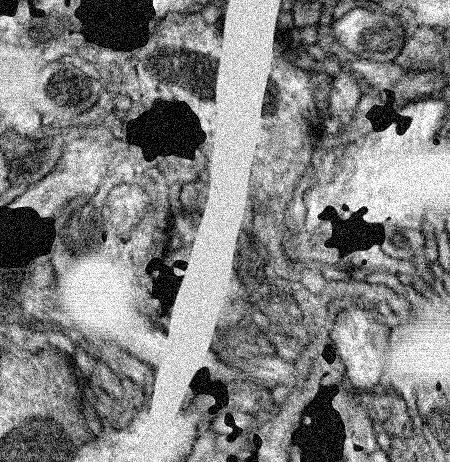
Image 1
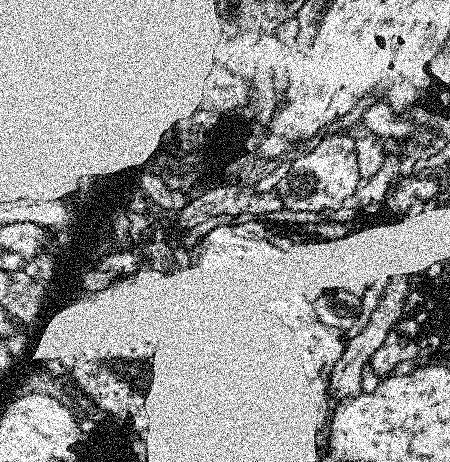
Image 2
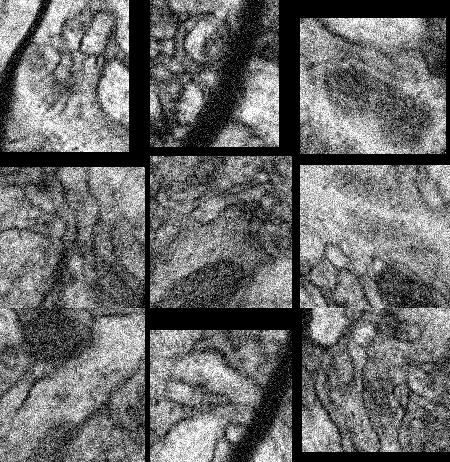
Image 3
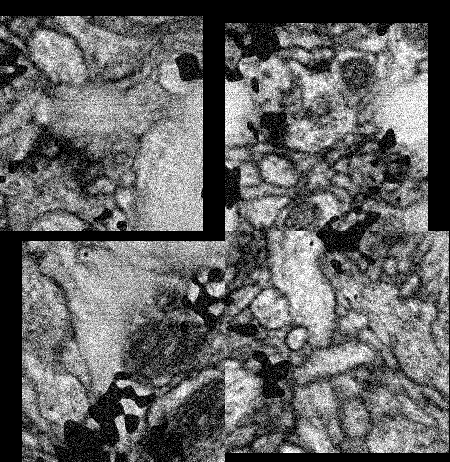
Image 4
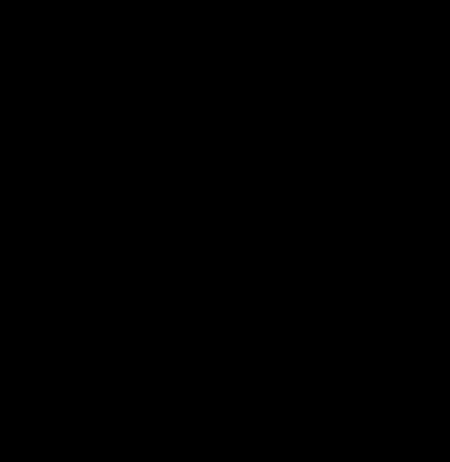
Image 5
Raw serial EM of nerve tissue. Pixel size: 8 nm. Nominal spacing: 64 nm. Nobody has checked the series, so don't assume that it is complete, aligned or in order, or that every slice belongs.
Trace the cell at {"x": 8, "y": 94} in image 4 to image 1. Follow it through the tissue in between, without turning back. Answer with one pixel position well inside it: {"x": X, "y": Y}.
{"x": 413, "y": 456}

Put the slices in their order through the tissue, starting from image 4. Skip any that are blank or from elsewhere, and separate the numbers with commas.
4, 3, 1, 2

